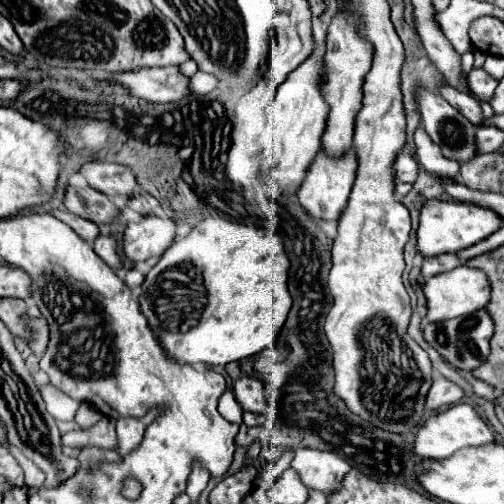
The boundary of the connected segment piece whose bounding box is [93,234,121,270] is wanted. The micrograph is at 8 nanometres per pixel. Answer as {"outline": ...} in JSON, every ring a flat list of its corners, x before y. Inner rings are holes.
{"outline":[[101,234,101,236,95,240,93,250,95,250,95,254,97,254,105,264,109,264,113,270,121,268,119,256,115,254,115,240,113,240,109,234]]}

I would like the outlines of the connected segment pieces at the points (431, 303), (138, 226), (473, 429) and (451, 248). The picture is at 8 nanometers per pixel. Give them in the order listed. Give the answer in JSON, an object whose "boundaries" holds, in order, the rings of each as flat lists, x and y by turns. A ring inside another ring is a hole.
{"boundaries":[[[459,266,451,272,433,276,423,284,423,294,427,300,425,322,443,322,443,320,451,320,451,318,481,310,489,302,489,290,491,288,489,288,487,276,481,270,475,270,469,266]],[[143,216,139,222,127,224,123,236,123,254,131,262,143,262,151,256,161,256,171,246,173,236,173,220]],[[459,402,459,404,453,404,451,408,447,408,445,412,433,414,425,420,425,424,415,434,415,454,423,456,423,458,443,460,465,446,483,446,493,440,495,440,493,432,483,422,483,418,479,418,479,414,473,410,473,406]],[[425,200,421,208,421,222,417,230,417,250,423,258,443,254,443,252,453,252,457,254,463,248,469,248,477,244,479,240,487,238,501,226,501,218,481,206,475,204,465,204,465,202,445,202,445,200]]]}

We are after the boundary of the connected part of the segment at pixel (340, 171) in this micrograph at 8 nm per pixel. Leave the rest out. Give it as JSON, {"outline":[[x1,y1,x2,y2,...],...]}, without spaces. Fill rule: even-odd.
{"outline":[[347,152,347,156,341,156,341,158,327,158,319,154,309,166,309,172,301,188,297,190,297,200,301,208,315,220,339,220,339,216,347,206,351,184,355,182,355,170,357,170,357,160,353,152]]}

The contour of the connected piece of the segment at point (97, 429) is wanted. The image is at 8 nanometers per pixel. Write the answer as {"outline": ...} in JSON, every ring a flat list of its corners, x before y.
{"outline":[[103,416,97,424,85,430,69,432,61,437,63,445,69,446,97,446,97,448,115,448,115,420]]}

